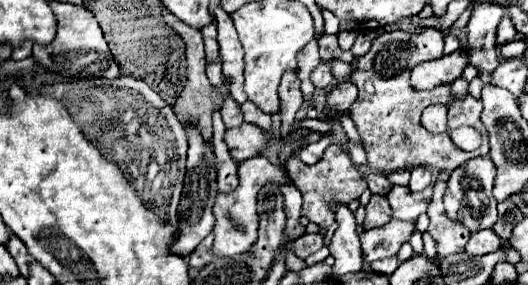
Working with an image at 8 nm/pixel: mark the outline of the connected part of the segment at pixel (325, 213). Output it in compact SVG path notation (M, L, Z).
M330 145L326 149L322 161L316 165L306 165L298 157L292 155L286 163L286 171L302 193L302 199L304 199L302 215L306 215L312 223L316 223L322 229L328 229L334 223L332 207L328 207L328 203L332 203L330 201L332 197L336 199L336 203L350 203L352 199L360 199L360 195L368 189L364 175L358 171L358 167L352 163L350 155L340 145Z

